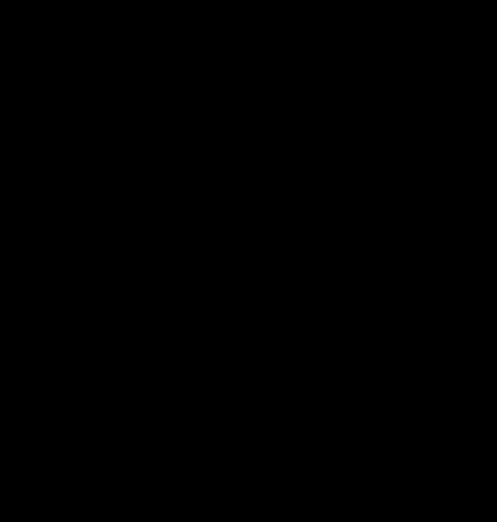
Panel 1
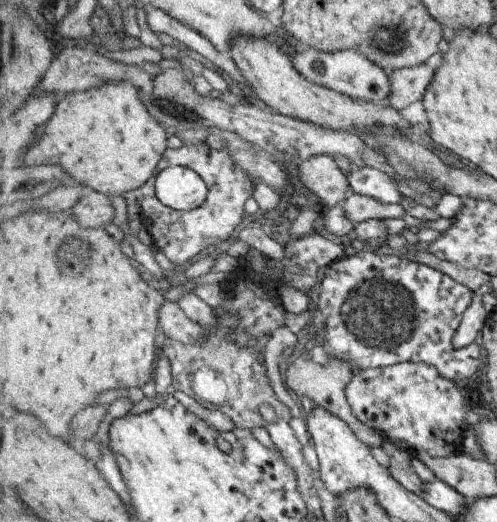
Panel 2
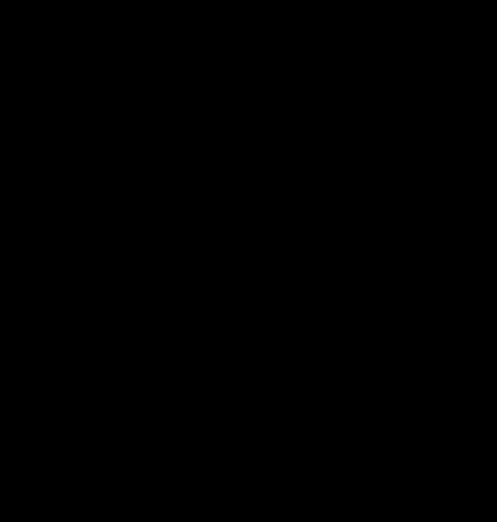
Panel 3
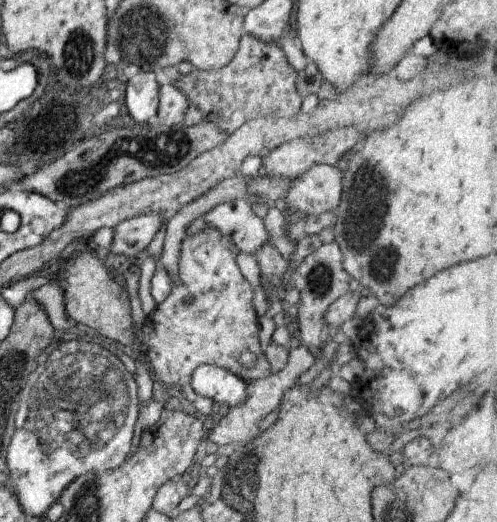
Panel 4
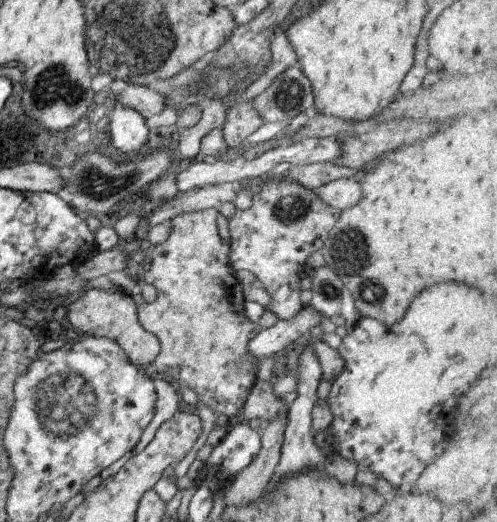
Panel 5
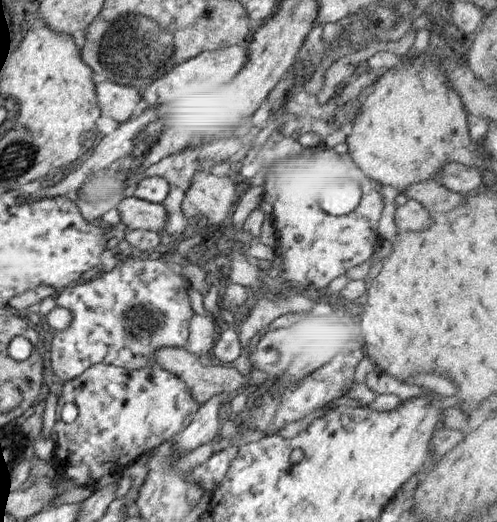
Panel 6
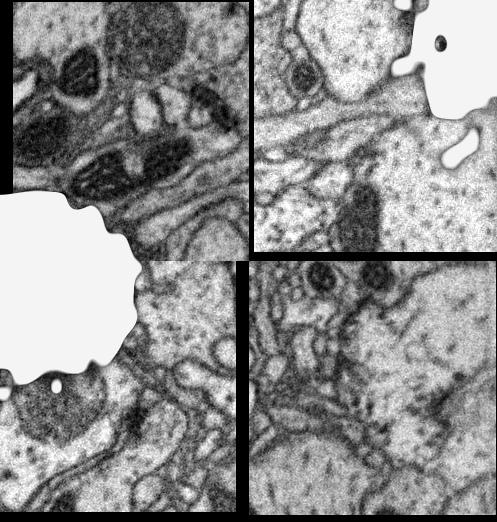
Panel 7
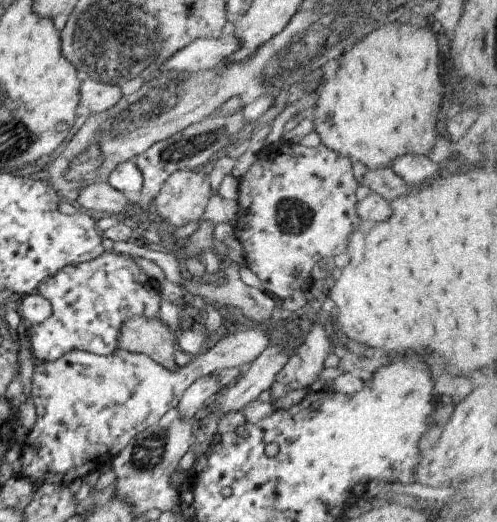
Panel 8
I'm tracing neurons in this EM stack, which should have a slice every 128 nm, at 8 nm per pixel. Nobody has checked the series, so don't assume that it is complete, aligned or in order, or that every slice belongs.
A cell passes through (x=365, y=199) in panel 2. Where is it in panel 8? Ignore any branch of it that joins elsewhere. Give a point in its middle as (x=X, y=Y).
(x=95, y=198)

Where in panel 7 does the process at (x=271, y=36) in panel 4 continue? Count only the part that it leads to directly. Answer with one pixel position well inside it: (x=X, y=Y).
(x=264, y=3)

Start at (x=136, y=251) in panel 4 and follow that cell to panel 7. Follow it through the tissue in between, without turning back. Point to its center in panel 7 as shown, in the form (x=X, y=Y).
(x=260, y=176)

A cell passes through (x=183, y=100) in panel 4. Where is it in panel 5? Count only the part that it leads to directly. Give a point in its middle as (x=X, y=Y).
(x=142, y=99)

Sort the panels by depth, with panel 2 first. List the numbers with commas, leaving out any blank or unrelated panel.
2, 6, 8, 5, 7, 4

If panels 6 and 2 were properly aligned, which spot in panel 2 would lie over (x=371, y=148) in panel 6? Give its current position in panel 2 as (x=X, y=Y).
(x=150, y=141)

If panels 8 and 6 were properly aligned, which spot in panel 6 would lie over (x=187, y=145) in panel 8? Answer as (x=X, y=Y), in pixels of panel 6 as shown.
(x=212, y=153)

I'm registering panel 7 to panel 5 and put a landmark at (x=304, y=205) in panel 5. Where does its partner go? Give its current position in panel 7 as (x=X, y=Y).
(x=309, y=196)

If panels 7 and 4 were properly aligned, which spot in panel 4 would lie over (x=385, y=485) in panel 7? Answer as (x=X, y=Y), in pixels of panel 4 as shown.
(x=387, y=493)

